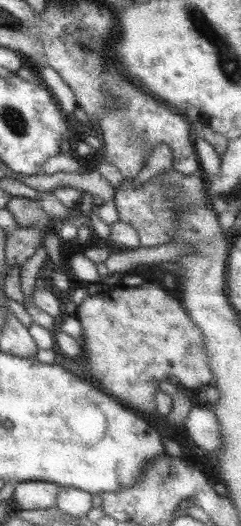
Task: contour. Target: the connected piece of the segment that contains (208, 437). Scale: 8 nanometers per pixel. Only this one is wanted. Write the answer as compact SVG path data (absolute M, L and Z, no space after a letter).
M192 405L188 415L184 417L183 428L196 446L200 446L202 450L208 450L208 452L218 453L220 443L222 443L220 426L211 409Z

